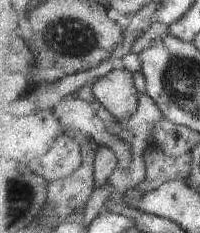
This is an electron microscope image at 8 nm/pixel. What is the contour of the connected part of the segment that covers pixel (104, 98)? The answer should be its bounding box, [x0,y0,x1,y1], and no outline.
[91,69,139,121]

